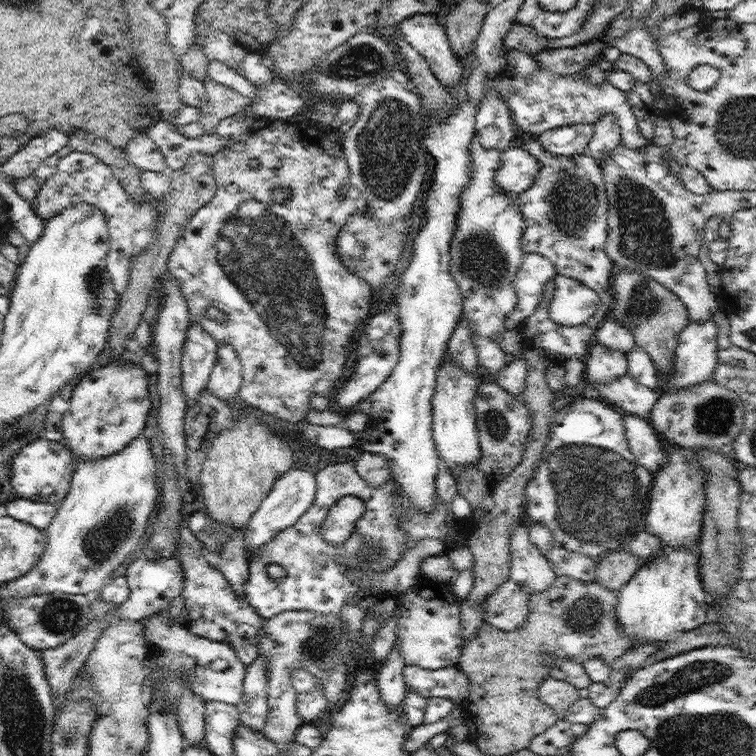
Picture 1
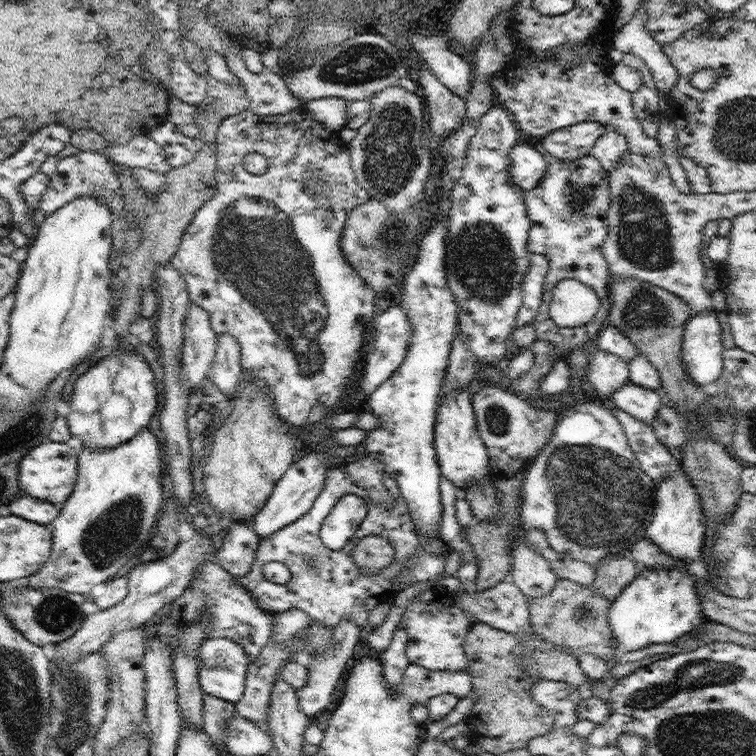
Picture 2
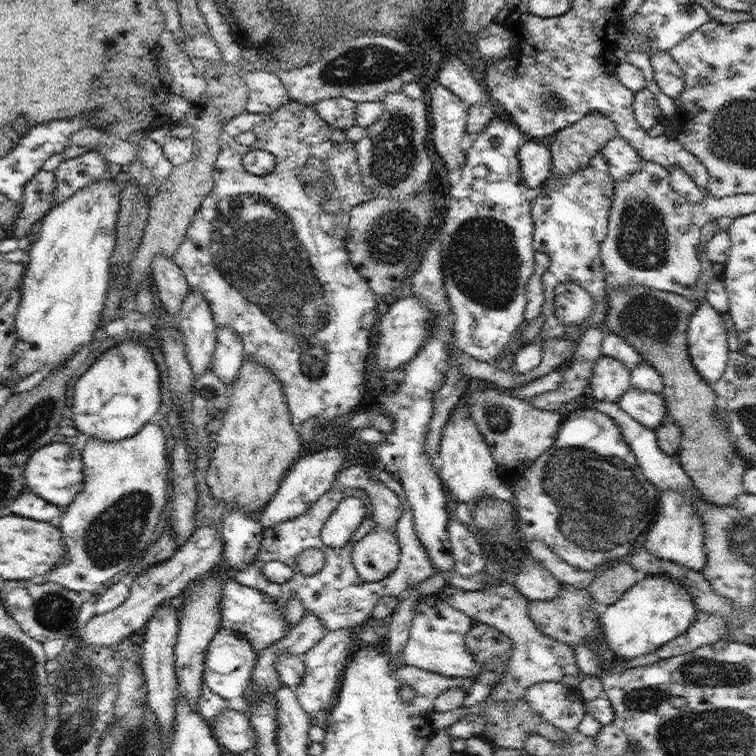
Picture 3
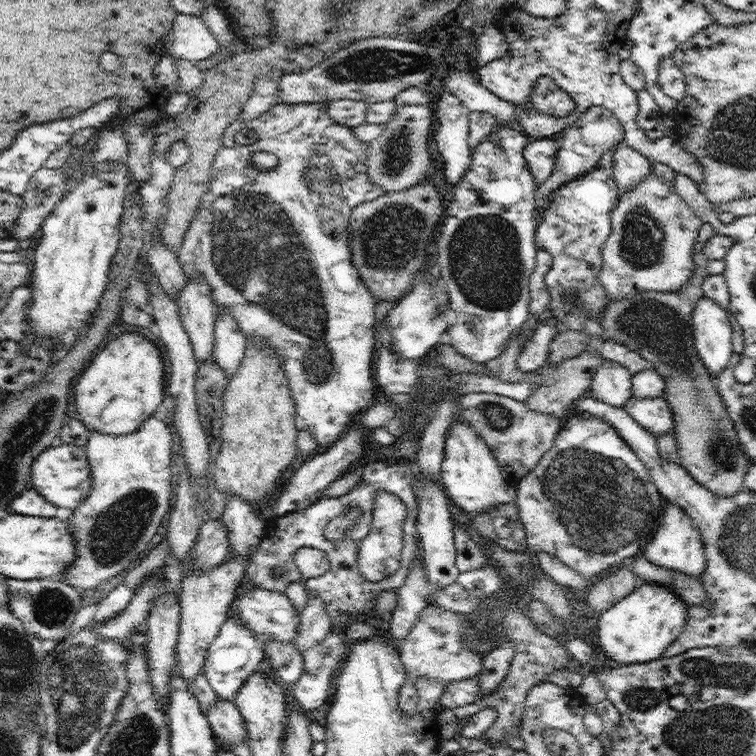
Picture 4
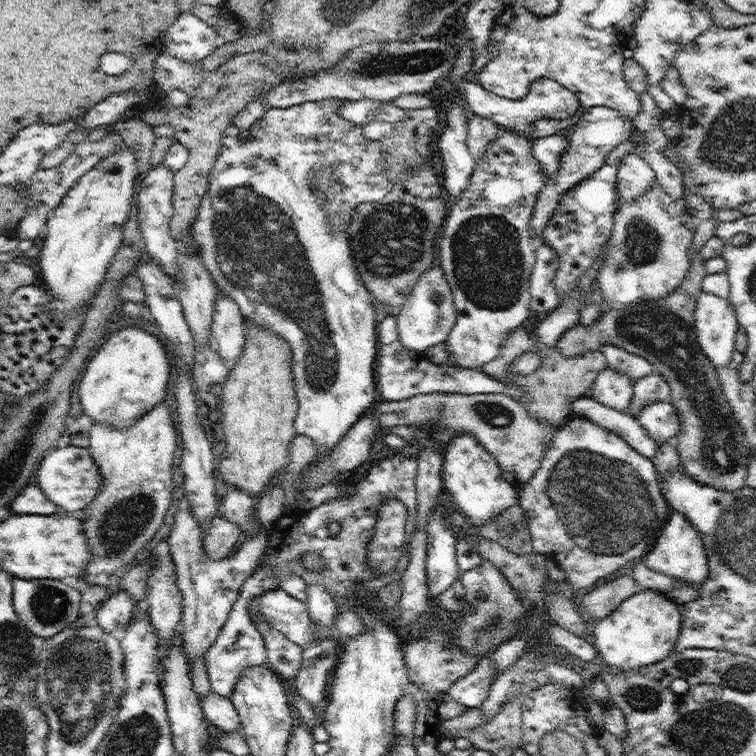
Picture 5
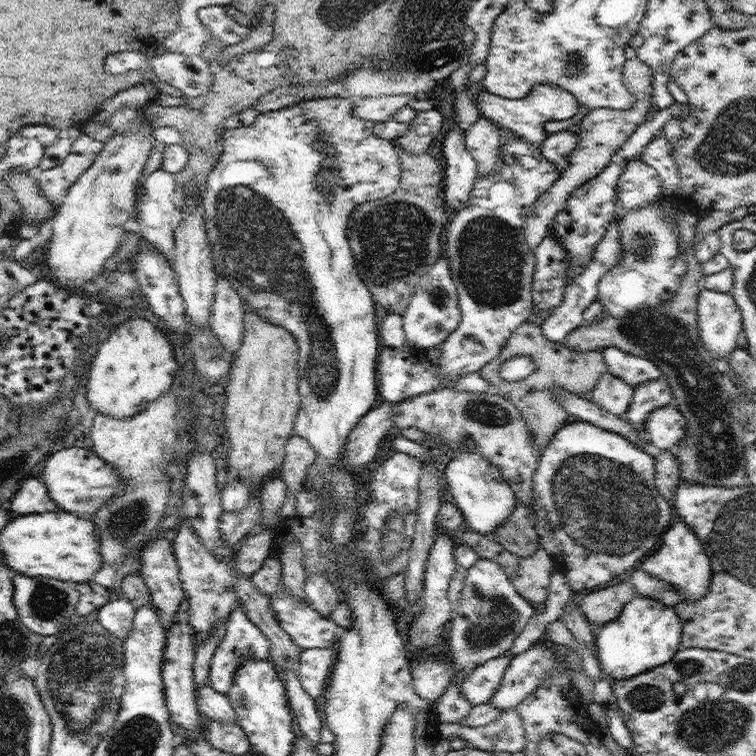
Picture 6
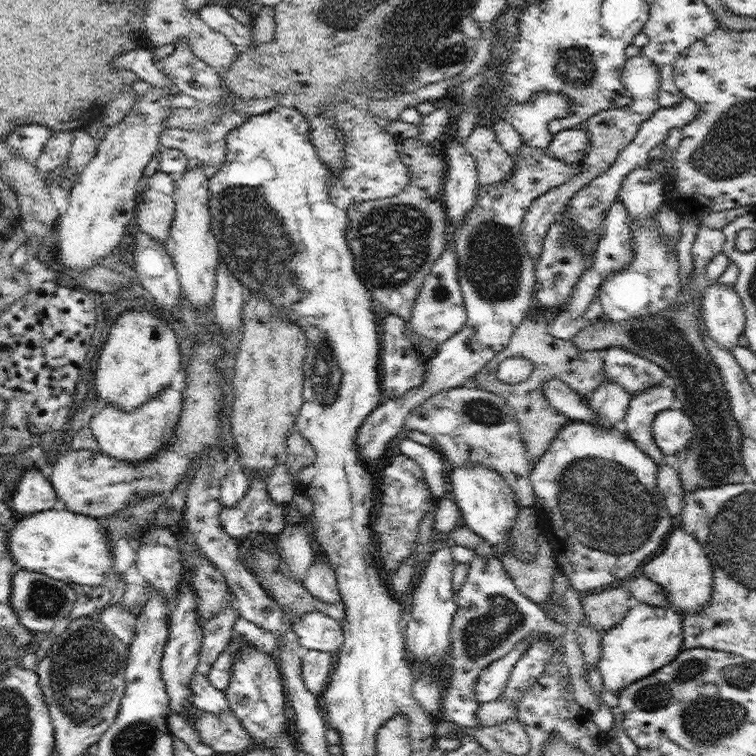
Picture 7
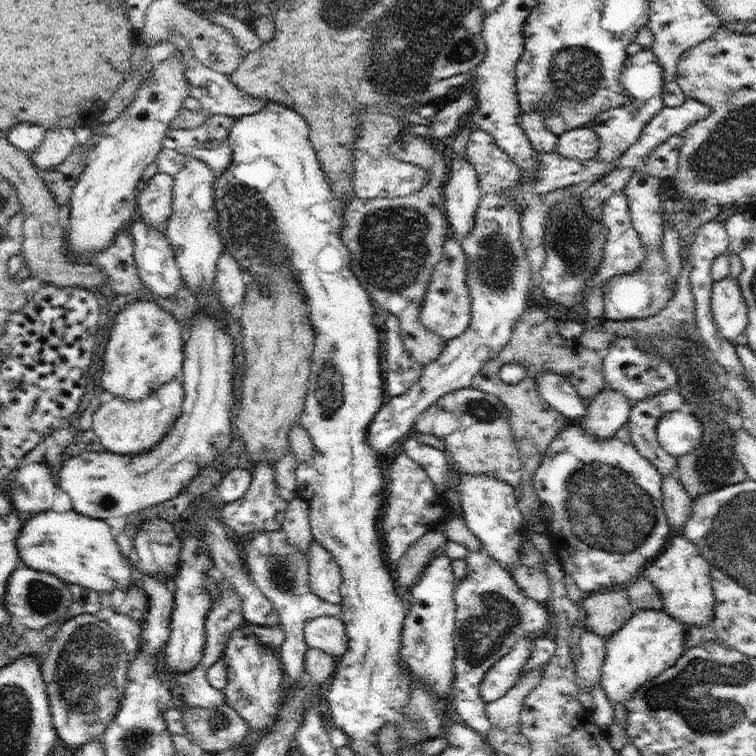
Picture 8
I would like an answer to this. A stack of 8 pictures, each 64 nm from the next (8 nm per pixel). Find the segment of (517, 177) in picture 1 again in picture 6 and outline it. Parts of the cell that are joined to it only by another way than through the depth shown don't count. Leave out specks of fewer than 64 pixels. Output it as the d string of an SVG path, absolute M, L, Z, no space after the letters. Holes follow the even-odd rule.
M566 129L547 135L546 140L538 146L541 153L560 171L569 164L569 156L577 147L579 136L575 129Z

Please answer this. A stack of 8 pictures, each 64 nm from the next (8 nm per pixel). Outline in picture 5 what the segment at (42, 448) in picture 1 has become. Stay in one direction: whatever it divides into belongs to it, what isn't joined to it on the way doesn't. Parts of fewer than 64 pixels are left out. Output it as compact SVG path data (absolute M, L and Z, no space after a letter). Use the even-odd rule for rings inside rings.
M79 446L55 447L47 451L42 457L38 471L36 471L35 480L44 494L57 507L68 510L68 512L84 510L96 498L103 485L103 476L96 461L87 448Z

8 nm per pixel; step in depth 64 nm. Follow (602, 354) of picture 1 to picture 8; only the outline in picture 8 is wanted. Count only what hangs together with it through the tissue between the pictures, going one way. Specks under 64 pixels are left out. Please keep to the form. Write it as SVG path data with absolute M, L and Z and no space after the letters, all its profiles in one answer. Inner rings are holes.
M606 383L593 397L586 416L579 423L592 436L606 440L628 423L630 408L631 404L626 396Z

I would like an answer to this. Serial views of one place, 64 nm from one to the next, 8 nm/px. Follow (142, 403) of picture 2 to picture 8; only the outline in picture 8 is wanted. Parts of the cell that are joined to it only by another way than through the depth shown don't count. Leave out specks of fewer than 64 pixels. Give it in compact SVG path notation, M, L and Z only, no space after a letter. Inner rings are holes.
M150 300L130 302L114 320L104 352L104 370L98 383L127 401L145 399L164 383L180 377L185 355L182 344L183 330L170 312Z

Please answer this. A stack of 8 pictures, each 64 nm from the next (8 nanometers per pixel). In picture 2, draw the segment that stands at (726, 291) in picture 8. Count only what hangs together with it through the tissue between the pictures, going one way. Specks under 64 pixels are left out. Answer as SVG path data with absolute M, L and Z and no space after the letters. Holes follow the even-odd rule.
M716 311L688 320L682 336L682 361L691 379L700 387L712 387L724 368L722 328Z

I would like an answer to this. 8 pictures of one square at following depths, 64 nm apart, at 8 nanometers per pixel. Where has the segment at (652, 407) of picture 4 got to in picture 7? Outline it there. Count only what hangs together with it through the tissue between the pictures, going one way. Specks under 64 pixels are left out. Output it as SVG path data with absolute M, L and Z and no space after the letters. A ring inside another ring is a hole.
M679 406L661 411L652 424L655 443L666 456L686 448L692 442L695 430L696 426Z

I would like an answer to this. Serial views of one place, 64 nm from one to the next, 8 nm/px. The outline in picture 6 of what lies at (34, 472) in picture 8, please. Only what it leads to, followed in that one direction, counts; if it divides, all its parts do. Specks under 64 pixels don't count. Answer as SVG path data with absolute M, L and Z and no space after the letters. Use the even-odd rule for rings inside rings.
M33 476L23 480L18 492L11 498L7 506L13 515L31 515L58 510L46 483Z

